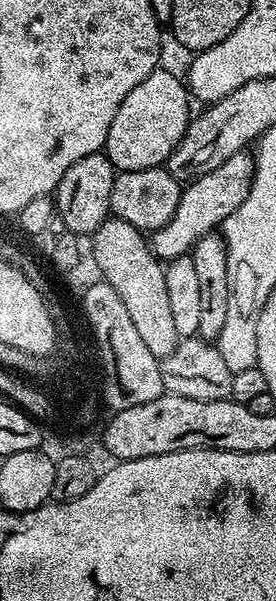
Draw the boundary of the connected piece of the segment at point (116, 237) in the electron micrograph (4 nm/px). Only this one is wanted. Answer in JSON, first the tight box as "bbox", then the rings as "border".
{"bbox":[90,219,181,357],"border":[[[108,219],[90,238],[91,253],[95,256],[98,276],[117,291],[121,303],[133,318],[133,327],[141,334],[145,347],[155,357],[169,356],[178,347],[181,338],[173,327],[173,314],[169,308],[169,295],[165,288],[164,262],[156,257],[148,238],[137,227],[118,219]]]}

